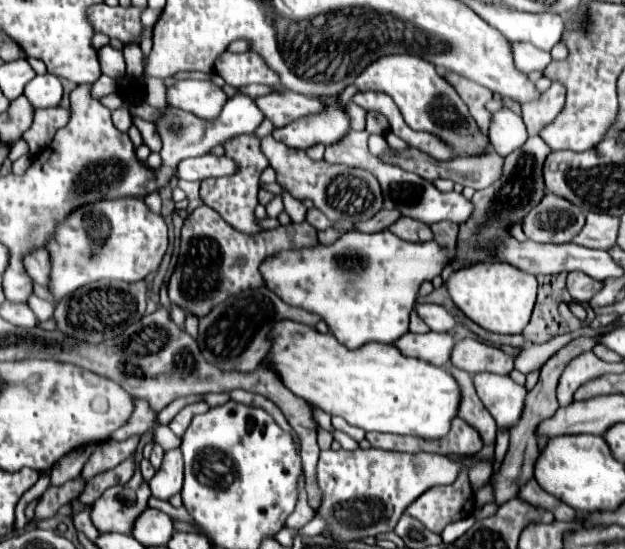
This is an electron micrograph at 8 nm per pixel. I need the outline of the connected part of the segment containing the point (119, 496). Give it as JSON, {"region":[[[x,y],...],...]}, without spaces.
{"region":[[[138,447],[138,451],[134,453],[136,459],[136,473],[134,477],[126,483],[126,485],[116,485],[104,491],[104,495],[100,495],[100,499],[94,501],[92,505],[92,523],[100,533],[132,533],[134,521],[142,515],[144,509],[148,509],[148,499],[150,499],[150,487],[148,483],[142,479],[140,475],[140,461],[142,461],[142,451]]]}

